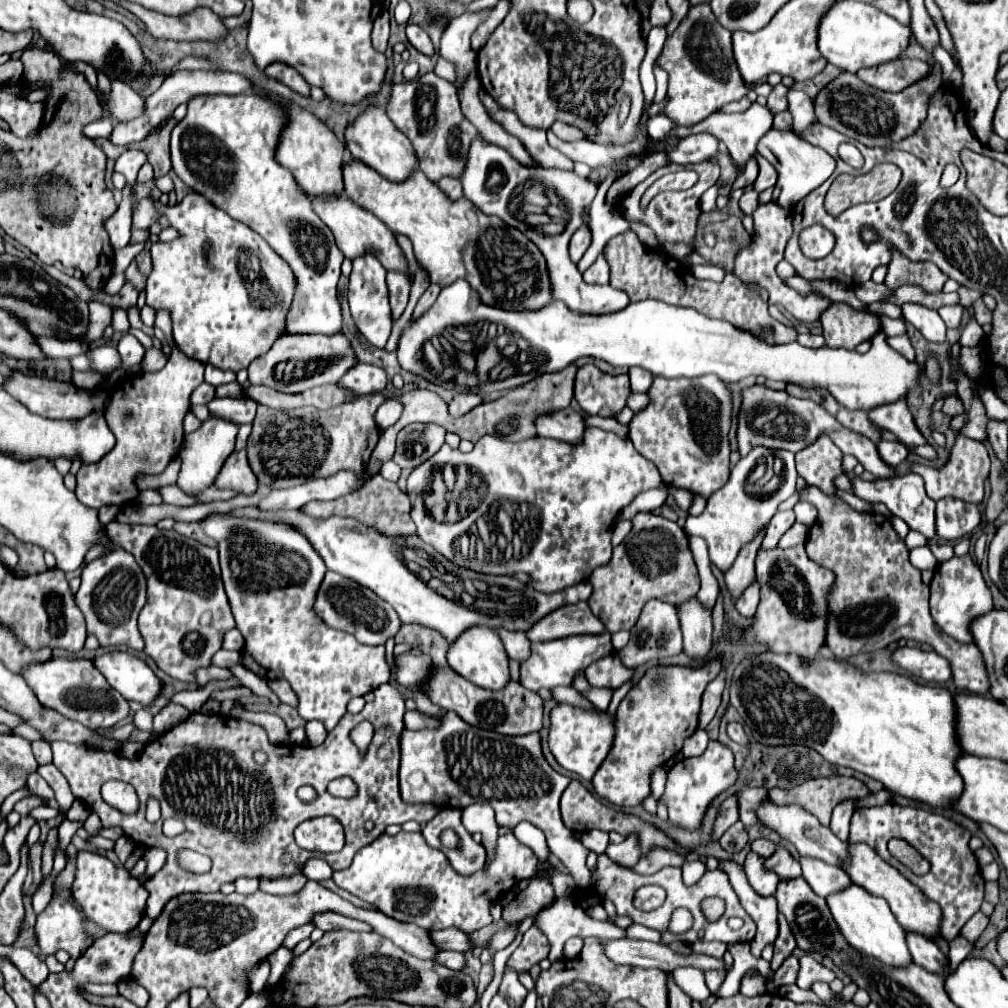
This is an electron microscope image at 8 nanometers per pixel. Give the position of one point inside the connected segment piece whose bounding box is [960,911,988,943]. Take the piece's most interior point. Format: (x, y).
(977, 924)

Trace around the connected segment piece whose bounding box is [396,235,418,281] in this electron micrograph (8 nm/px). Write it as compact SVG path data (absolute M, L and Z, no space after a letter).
M404 235L396 236L399 246L402 248L409 264L409 269L411 273L411 281L414 281L414 273L417 271L417 262L413 252L413 246L411 241Z

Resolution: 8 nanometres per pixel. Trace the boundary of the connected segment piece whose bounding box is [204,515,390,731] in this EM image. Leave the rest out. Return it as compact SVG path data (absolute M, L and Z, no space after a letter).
M222 515L210 517L204 525L204 531L218 541L224 589L236 619L236 629L244 637L240 665L262 679L286 679L300 699L298 713L302 719L322 721L324 727L332 731L340 717L346 713L346 703L352 697L362 697L390 681L390 667L386 661L384 645L362 645L350 633L328 627L316 615L314 601L316 591L324 579L326 565L304 535L286 523L234 517L226 519Z

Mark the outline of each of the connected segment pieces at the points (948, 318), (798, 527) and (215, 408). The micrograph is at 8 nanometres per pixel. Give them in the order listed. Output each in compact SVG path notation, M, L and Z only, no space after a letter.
M945 305L938 310L938 314L944 321L947 328L956 329L962 321L962 307L960 305Z
M794 523L794 525L784 533L784 537L780 539L778 547L780 547L780 549L786 549L786 547L800 545L800 543L806 541L806 535L808 535L808 527L802 525L802 523Z
M232 397L212 399L208 403L208 409L212 415L224 417L224 419L234 421L238 425L252 423L254 415L256 415L256 407L258 407L258 403L252 399L246 399L246 397L242 397L242 399L232 399Z

